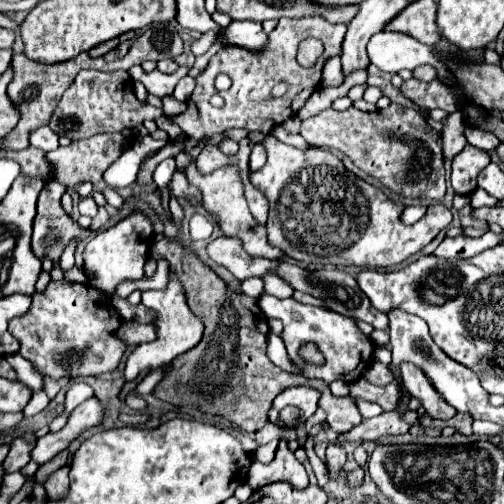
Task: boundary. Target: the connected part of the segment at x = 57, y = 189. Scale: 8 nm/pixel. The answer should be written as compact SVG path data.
M46 182L38 198L38 214L34 218L32 252L40 260L50 258L54 264L60 260L70 242L80 242L92 234L90 228L82 228L64 212L60 206L64 192L64 184Z

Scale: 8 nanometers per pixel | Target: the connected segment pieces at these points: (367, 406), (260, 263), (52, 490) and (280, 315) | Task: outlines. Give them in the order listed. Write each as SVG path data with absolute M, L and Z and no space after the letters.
M355 398L354 400L363 418L371 418L384 412L384 410L376 403L371 403L362 400L361 398Z
M220 236L212 240L208 246L208 256L228 268L238 280L248 278L248 276L262 276L268 268L276 268L278 264L274 260L266 258L254 258L248 256L240 244L240 240L230 238L230 236Z
M68 466L56 470L52 478L46 480L44 490L50 500L62 500L68 494Z
M262 296L258 300L258 304L260 304L260 310L264 312L266 318L282 320L284 330L282 330L280 338L286 344L286 350L288 350L288 356L290 356L292 364L300 366L298 362L302 362L302 358L296 354L296 350L304 342L316 342L318 348L322 350L322 354L326 358L326 364L324 366L306 364L306 368L298 368L304 378L320 378L326 384L332 384L334 380L340 380L344 376L346 382L354 382L356 378L360 378L360 354L362 354L362 372L368 366L374 346L368 342L366 336L362 336L362 332L358 330L356 322L352 318L346 318L346 316L336 314L332 310L306 306L306 304L302 304L302 302L294 300L294 298L280 300L276 296Z

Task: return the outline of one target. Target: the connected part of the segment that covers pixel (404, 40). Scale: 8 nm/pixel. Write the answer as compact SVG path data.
M388 30L378 32L378 34L374 34L374 36L370 38L370 42L368 42L368 46L366 46L366 52L368 52L370 62L372 62L376 68L380 68L382 72L396 74L398 70L408 69L413 71L418 66L429 64L438 70L438 76L440 76L439 80L442 80L444 84L452 84L452 86L458 85L454 76L447 71L442 63L436 60L432 48L418 42L409 35Z

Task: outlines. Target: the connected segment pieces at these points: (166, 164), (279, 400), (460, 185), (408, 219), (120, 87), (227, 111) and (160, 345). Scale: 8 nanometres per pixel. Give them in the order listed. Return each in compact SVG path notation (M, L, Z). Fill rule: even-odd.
M166 158L164 162L160 162L158 168L156 168L156 172L154 172L154 184L156 184L156 188L158 188L158 190L168 188L174 172L176 172L176 162L174 162L174 158Z
M308 386L286 388L286 390L280 392L280 394L276 396L276 400L272 402L272 408L270 408L268 418L270 418L272 424L280 426L282 422L278 420L278 412L280 412L284 406L292 404L292 406L298 406L298 408L300 408L300 422L304 422L306 418L310 418L310 416L316 412L316 408L318 408L318 398L320 398L320 394L318 394L314 388L308 388Z
M470 144L464 146L460 154L452 160L452 188L456 194L470 194L476 190L478 174L490 164L490 154L474 148Z
M410 206L410 208L404 208L400 220L402 220L404 224L414 224L414 222L418 222L424 214L426 214L426 206Z
M82 70L78 72L72 86L64 92L56 112L52 114L50 128L58 136L70 140L82 140L102 132L122 132L126 128L136 128L144 120L156 120L164 112L150 104L138 102L132 90L132 78L124 70L102 72L102 70Z
M322 16L280 18L278 26L270 34L270 44L262 52L252 54L250 50L244 50L240 46L224 46L210 58L208 68L196 78L196 90L188 100L188 108L182 114L174 116L172 122L178 124L182 132L194 140L206 140L230 128L244 128L248 132L268 134L274 126L282 124L286 118L296 116L296 112L304 106L308 96L318 88L322 64L326 58L340 54L344 34L346 34L344 24L332 24ZM310 36L322 40L324 52L312 68L304 68L298 64L296 54L298 54L298 44ZM218 74L228 74L228 78L232 80L232 86L226 92L220 92L220 96L224 98L222 108L214 108L208 102L210 96L216 94L214 80ZM280 82L288 84L288 92L282 98L270 98L270 90Z
M170 276L170 282L166 286L166 290L146 290L142 292L142 304L154 312L154 320L152 326L156 328L156 340L148 342L148 344L138 344L128 360L124 369L124 377L126 381L135 380L140 372L148 370L156 370L164 364L170 364L176 356L188 352L190 348L194 348L200 340L202 340L202 332L204 332L204 324L200 318L196 318L190 308L186 306L186 296L184 290L180 288L180 282L176 280L176 276Z

